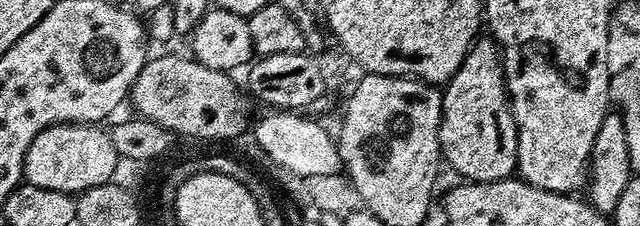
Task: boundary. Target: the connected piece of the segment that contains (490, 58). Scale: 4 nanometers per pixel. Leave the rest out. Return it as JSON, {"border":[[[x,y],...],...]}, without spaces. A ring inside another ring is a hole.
{"border":[[[483,37],[467,51],[461,68],[457,68],[442,91],[439,149],[446,165],[448,162],[460,174],[460,179],[468,182],[500,182],[502,178],[510,178],[516,173],[519,129],[511,113],[500,47],[494,38]]]}

